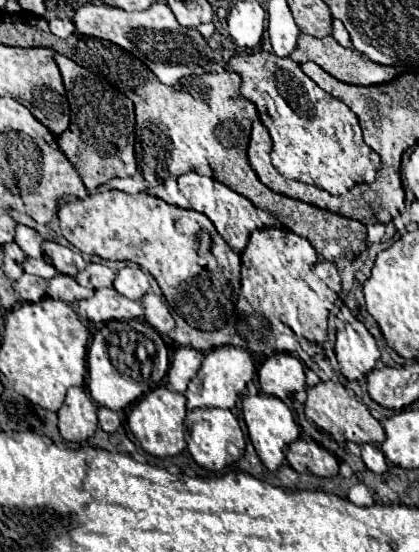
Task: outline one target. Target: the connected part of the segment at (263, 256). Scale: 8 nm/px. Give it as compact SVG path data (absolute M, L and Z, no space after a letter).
M265 228L251 234L241 254L241 292L255 312L279 318L309 342L325 342L327 316L341 292L341 278L335 264L319 258L305 238L287 228Z

